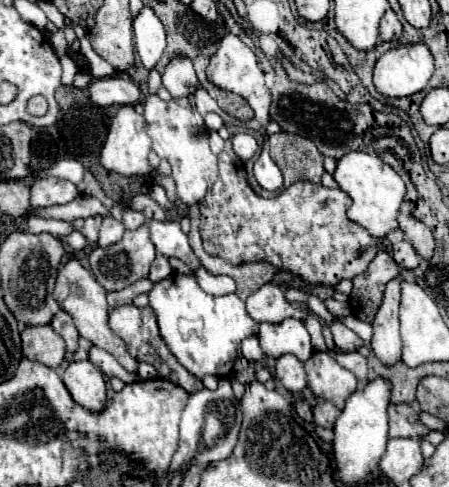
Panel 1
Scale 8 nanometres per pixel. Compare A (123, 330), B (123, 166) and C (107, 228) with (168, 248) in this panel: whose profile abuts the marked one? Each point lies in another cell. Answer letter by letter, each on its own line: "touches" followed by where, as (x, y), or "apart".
A: apart
B: apart
C: apart

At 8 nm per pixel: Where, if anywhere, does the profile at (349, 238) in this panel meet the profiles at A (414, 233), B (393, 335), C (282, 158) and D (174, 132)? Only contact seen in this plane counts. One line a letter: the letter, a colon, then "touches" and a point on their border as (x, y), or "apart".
A: apart
B: apart
C: touches (303, 181)
D: touches (215, 182)

